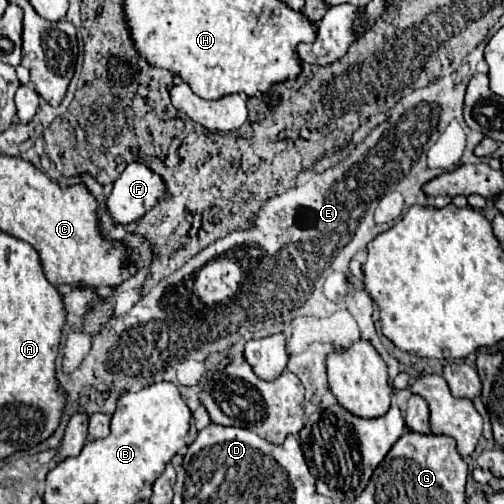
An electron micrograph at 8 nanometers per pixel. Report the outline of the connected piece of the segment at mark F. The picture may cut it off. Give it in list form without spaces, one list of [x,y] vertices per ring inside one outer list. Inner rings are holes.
[[[130,163],[108,195],[108,209],[116,223],[134,223],[166,193],[166,183],[144,163]]]

